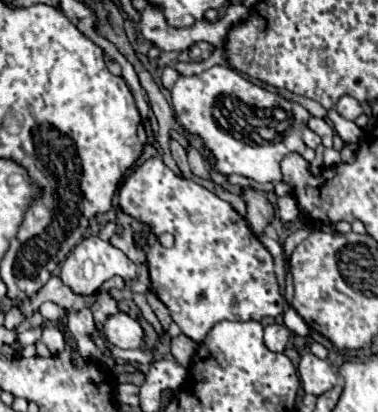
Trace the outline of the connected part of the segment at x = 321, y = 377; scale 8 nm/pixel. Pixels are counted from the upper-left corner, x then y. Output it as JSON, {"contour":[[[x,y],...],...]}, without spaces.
{"contour":[[[310,352],[302,354],[300,364],[298,364],[298,374],[300,374],[300,382],[302,382],[304,392],[314,394],[314,396],[328,392],[338,382],[338,376],[332,372],[328,362],[316,358]]]}

